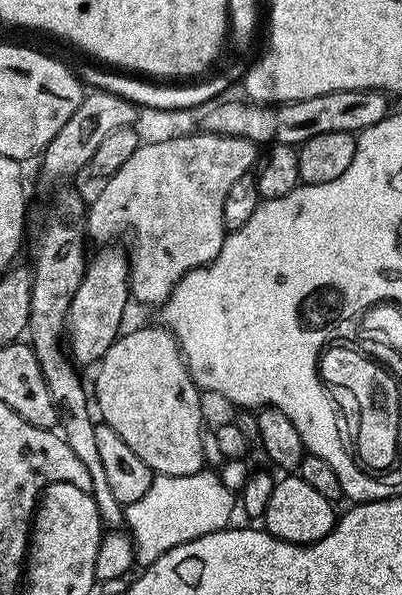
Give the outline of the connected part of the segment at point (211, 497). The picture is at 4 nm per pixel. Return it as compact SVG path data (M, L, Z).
M203 469L190 476L155 474L147 494L128 505L124 511L124 521L133 540L135 560L141 566L148 566L172 547L227 528L237 505L235 492L224 486L215 470Z

